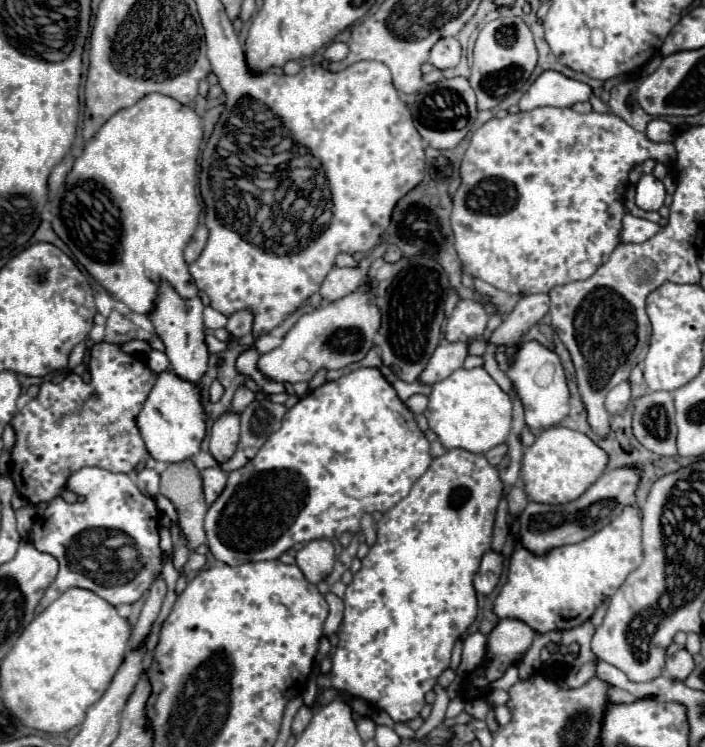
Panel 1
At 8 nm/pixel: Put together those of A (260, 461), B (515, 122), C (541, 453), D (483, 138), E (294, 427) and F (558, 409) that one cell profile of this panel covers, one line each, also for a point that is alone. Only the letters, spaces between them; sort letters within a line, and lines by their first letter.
A E
B D
C
F

